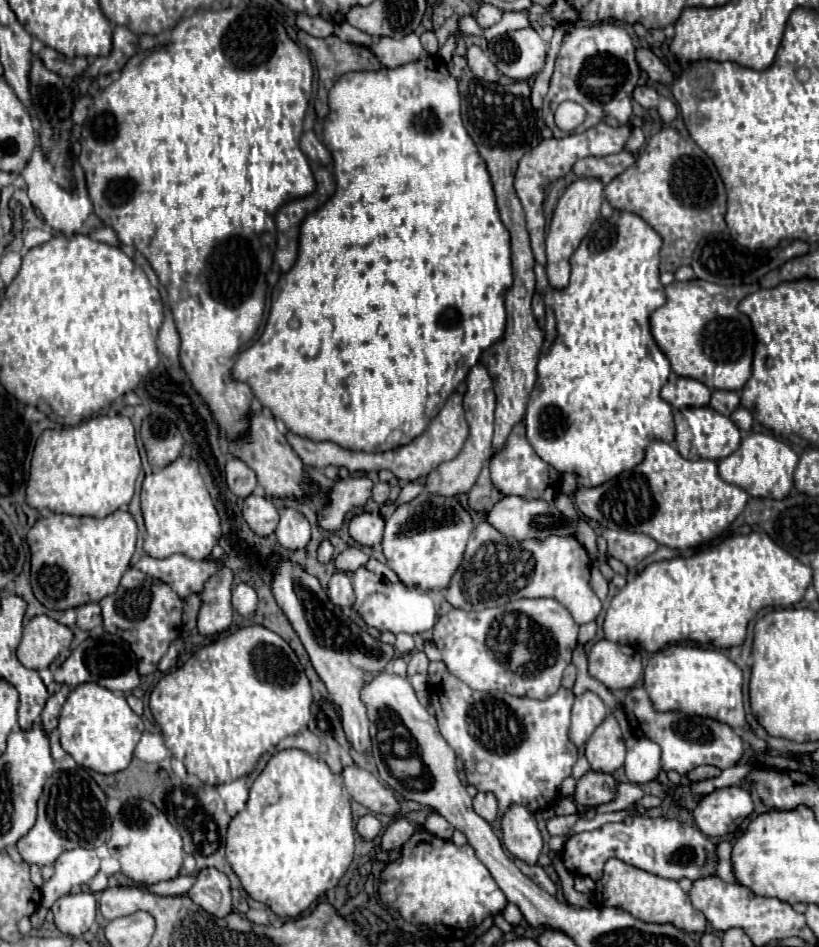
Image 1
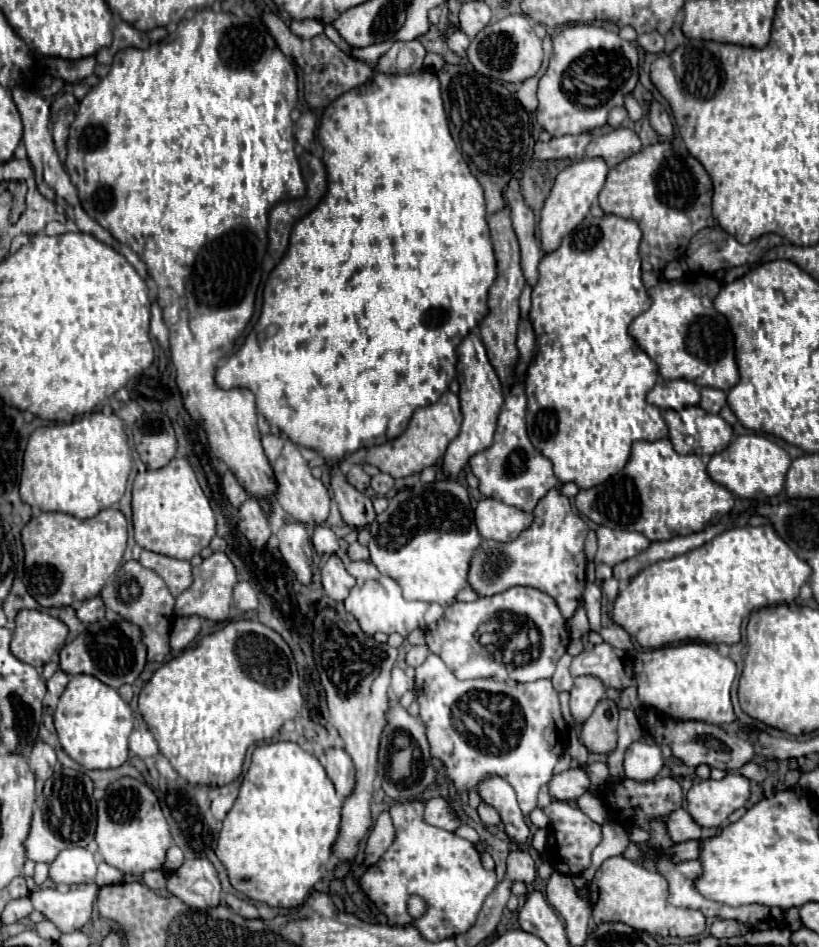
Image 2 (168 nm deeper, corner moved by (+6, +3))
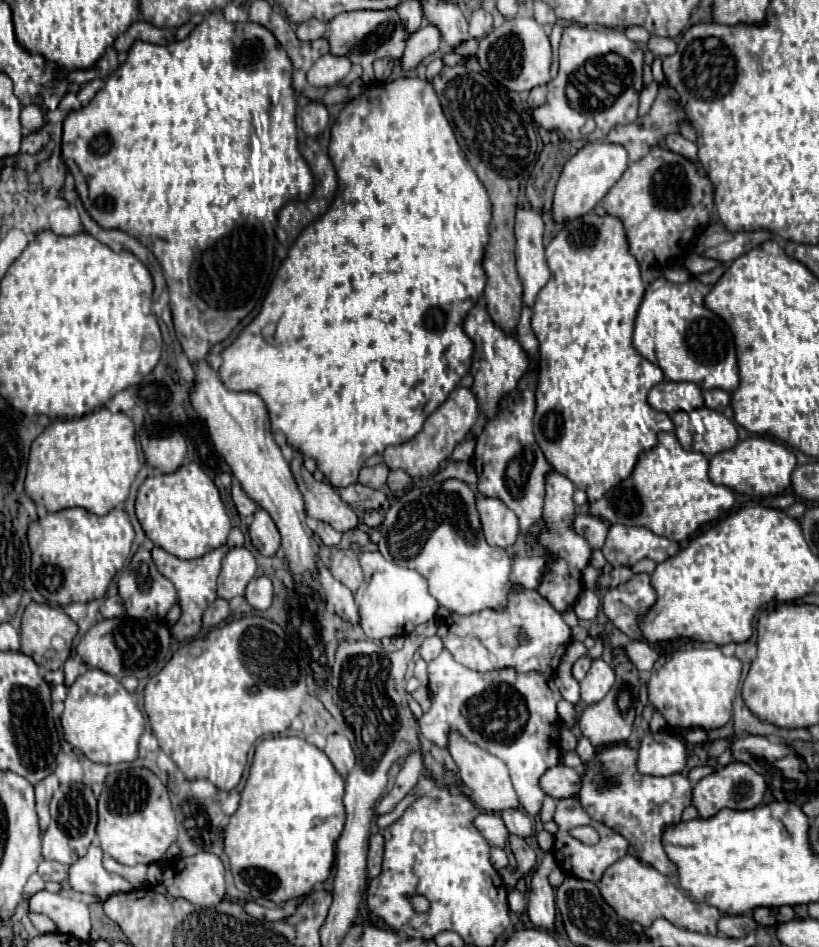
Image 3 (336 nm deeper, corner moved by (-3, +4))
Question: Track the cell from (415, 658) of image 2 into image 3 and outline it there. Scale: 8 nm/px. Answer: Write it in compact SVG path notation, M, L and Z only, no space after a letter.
M439 636L425 638L423 644L419 646L419 654L421 654L421 658L423 658L425 662L431 662L433 658L437 658L437 656L441 654L441 650L443 650L443 644L441 644Z

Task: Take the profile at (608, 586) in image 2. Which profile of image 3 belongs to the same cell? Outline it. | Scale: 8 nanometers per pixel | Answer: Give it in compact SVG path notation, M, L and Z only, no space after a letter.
M631 640L629 644L625 644L625 652L641 674L649 674L655 660L659 658L659 654L645 640Z

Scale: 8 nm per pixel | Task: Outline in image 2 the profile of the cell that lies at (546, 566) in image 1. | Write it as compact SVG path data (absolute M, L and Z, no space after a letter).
M558 487L550 489L534 507L534 523L518 535L518 539L510 543L496 543L496 541L482 541L480 549L476 551L468 583L480 595L496 595L514 585L534 587L550 597L554 597L562 617L570 619L574 611L582 605L584 593L584 569L586 569L586 555L584 555L584 539L588 535L586 521L572 511L568 497L560 493Z

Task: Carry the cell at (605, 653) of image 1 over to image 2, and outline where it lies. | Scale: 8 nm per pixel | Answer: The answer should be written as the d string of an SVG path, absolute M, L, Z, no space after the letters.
M608 643L594 645L594 649L582 651L580 655L576 655L572 659L570 673L572 677L596 675L598 679L602 679L606 687L614 687L614 689L624 689L632 681L624 671L622 659L616 655L614 647Z

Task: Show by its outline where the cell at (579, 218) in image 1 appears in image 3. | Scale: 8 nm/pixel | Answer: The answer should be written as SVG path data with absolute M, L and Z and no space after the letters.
M597 142L597 144L587 144L585 148L581 148L565 164L559 176L555 198L553 198L553 222L569 222L589 214L595 208L595 204L609 192L609 188L621 178L627 164L629 164L627 152L619 144Z

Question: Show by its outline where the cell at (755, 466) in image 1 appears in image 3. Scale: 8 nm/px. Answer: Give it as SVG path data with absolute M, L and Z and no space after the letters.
M751 436L731 450L719 452L711 458L709 466L709 476L715 484L723 484L739 494L747 494L751 498L767 498L767 496L777 496L783 494L789 484L791 484L791 472L795 470L795 454L779 442L761 438L761 436Z

